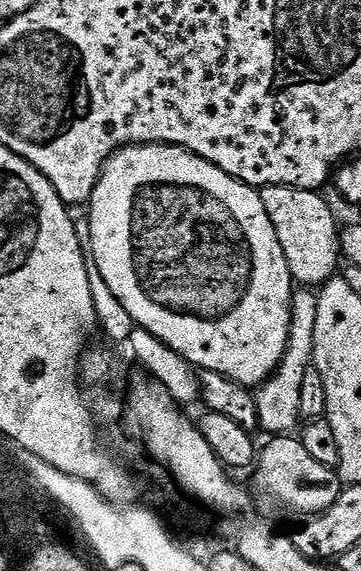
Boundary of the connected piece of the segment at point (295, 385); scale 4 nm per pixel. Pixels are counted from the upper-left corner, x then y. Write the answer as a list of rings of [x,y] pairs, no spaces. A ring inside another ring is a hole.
[[[299,289],[292,299],[292,324],[289,327],[288,347],[271,378],[256,392],[258,428],[270,436],[292,434],[300,424],[300,390],[304,374],[313,364],[315,322],[318,317],[318,294],[309,289]],[[294,429],[294,431],[292,431]]]

